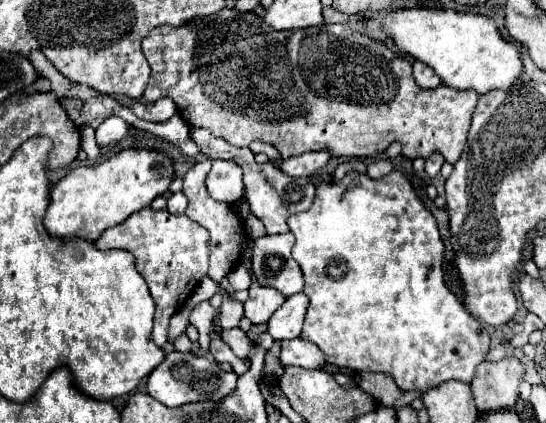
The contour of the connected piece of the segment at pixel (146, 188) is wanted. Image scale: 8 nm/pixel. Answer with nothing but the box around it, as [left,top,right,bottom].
[44,149,172,241]

